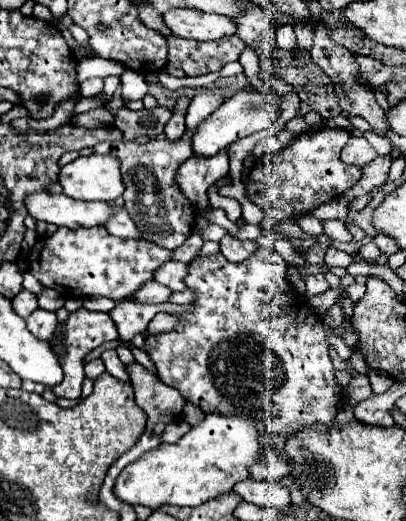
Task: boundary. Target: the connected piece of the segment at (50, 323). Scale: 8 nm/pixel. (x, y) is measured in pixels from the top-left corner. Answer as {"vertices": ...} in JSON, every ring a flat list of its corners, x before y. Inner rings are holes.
{"vertices":[[36,309,36,311,26,319,26,323,28,323,28,329,30,329,34,335,38,335,40,339,46,339,46,341,54,339,54,331,56,331,56,325,58,325,58,319,56,319,54,313,44,311,44,309]]}

